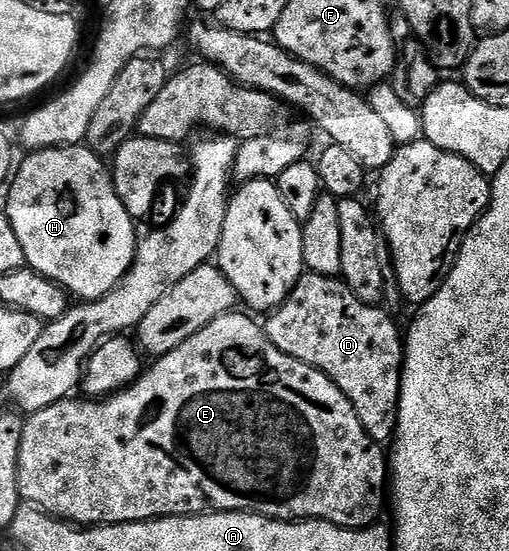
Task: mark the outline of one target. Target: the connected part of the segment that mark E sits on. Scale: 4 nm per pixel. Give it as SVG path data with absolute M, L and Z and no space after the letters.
M230 312L219 316L215 320L211 320L211 324L207 324L207 328L199 328L199 332L195 332L195 336L191 336L187 340L183 340L183 344L179 344L179 348L171 348L171 352L160 355L156 359L154 366L146 365L144 370L131 385L125 387L124 390L118 390L116 394L108 396L70 396L59 400L55 404L51 404L42 410L32 411L28 415L25 423L25 432L23 434L23 444L21 445L21 464L26 475L29 474L37 481L37 486L41 489L40 505L46 511L52 512L56 517L72 522L81 528L92 528L94 526L114 526L120 522L150 522L153 518L172 518L182 514L204 514L206 511L216 512L219 510L247 510L255 514L262 514L268 518L278 518L284 522L304 522L307 518L315 520L323 520L330 522L336 526L343 528L351 528L352 530L365 530L368 526L374 525L378 521L377 518L381 514L381 509L387 506L387 454L383 451L382 443L376 442L373 437L363 428L363 424L359 420L359 416L355 412L355 408L351 404L351 400L347 400L345 395L337 385L328 378L323 372L319 372L311 364L303 364L303 360L295 360L291 356L287 356L287 352L281 352L275 346L272 340L265 334L264 325L260 321L256 322L248 313L237 314L238 312Z

